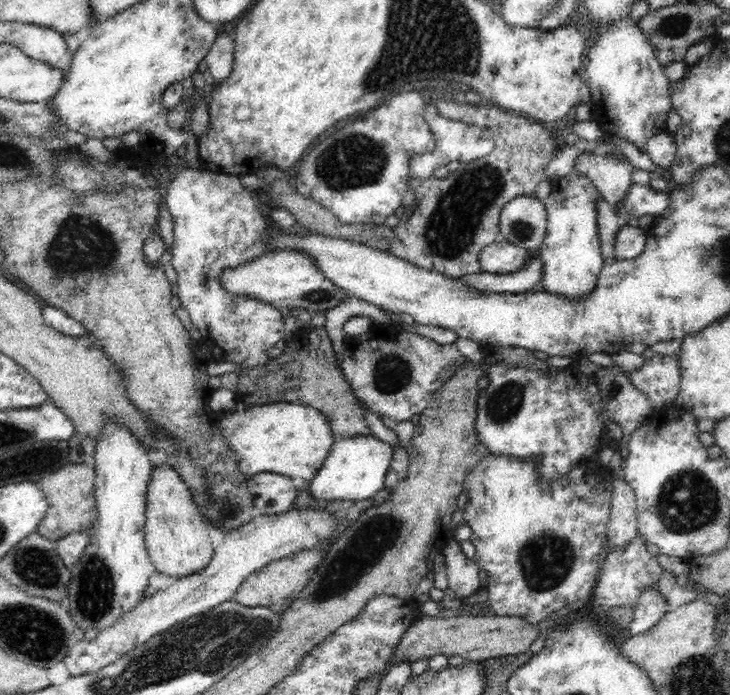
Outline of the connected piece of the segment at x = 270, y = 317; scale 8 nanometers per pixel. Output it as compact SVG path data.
M190 168L178 174L165 195L165 203L174 222L171 261L177 274L177 296L181 300L181 306L189 312L195 335L205 340L211 351L211 361L233 362L241 368L266 366L271 359L268 350L272 350L285 336L286 312L256 297L232 296L221 284L220 278L226 268L248 264L250 260L256 260L258 256L268 253L268 247L264 244L266 218L260 212L254 195L249 191L250 189L242 186L238 176L217 174L208 170L201 173Z

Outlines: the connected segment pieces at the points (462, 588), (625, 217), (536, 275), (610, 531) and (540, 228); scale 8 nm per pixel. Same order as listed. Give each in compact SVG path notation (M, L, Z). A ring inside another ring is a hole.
M449 538L442 552L445 556L447 582L455 592L456 599L462 601L466 596L485 588L480 583L475 559L466 557L456 539Z
M632 184L627 196L618 204L618 211L622 226L636 226L638 220L645 215L658 216L665 212L670 204L669 190L657 192L650 185Z
M540 257L532 258L528 264L525 264L522 268L519 268L517 271L508 273L508 274L492 274L487 272L481 272L481 273L472 273L466 276L460 276L460 278L454 278L454 279L460 279L461 282L464 282L465 284L468 284L468 287L471 290L478 290L479 292L482 292L483 294L516 294L516 293L524 293L527 291L533 291L537 290L539 283L542 280L542 259Z
M626 480L612 482L614 491L607 522L607 546L624 548L638 533L638 509L635 492Z
M518 196L507 202L499 217L500 239L520 248L540 248L547 232L544 201L535 196Z

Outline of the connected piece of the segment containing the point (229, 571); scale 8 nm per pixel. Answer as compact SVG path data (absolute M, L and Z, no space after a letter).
M292 507L282 514L257 516L256 519L227 531L222 544L215 548L210 562L201 571L176 579L168 588L158 590L150 597L144 597L129 613L122 615L113 625L110 625L110 628L104 628L102 632L98 633L94 640L90 640L90 642L84 639L72 641L70 650L63 660L64 664L70 671L71 677L97 672L105 668L108 664L112 664L128 654L136 646L148 643L158 633L165 632L174 624L178 624L178 622L191 616L203 614L209 608L214 608L226 601L234 600L237 588L248 575L251 575L259 568L265 567L273 560L284 558L302 549L312 548L319 543L320 539L332 535L336 527L337 520L325 510L319 508L297 510Z

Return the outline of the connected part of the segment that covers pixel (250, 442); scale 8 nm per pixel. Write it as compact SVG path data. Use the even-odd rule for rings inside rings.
M270 403L241 406L220 414L218 425L228 445L234 449L238 469L246 476L274 472L308 483L322 468L336 441L328 419L317 408L298 403Z

